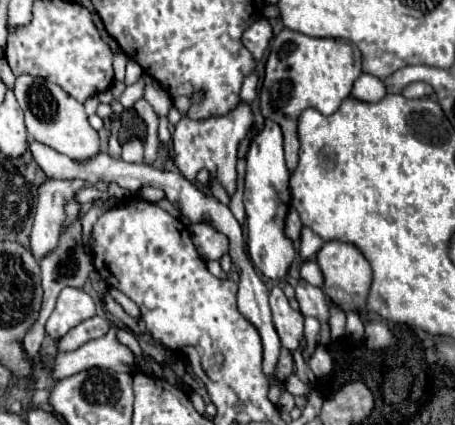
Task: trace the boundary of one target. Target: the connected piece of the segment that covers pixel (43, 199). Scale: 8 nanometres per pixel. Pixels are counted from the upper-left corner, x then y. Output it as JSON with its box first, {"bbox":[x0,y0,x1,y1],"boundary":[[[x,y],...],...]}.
{"bbox":[31,179,85,261],"boundary":[[[47,179],[39,189],[37,213],[31,233],[31,255],[41,261],[47,257],[59,243],[59,231],[63,223],[63,207],[69,197],[73,197],[85,185],[83,179],[57,181]]]}

